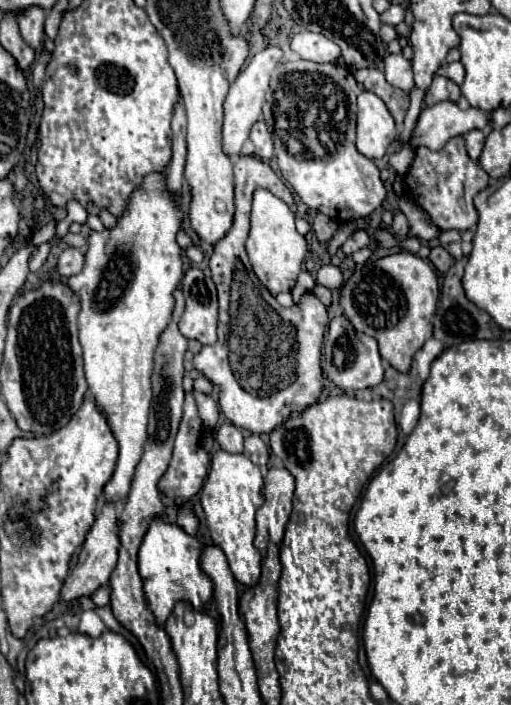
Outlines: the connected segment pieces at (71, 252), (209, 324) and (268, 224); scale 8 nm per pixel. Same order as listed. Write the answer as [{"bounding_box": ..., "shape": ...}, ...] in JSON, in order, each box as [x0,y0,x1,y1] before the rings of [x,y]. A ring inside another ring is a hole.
[{"bounding_box":[57,248,85,278],"shape":[[[65,248],[57,256],[57,272],[59,272],[59,276],[69,278],[69,276],[81,272],[83,262],[85,262],[85,258],[83,258],[83,254],[77,248]]]},{"bounding_box":[179,268,217,344],"shape":[[[189,268],[183,276],[181,290],[185,296],[185,312],[179,322],[179,330],[189,340],[199,340],[201,344],[217,342],[217,290],[211,278],[201,268]]]},{"bounding_box":[247,190,307,294],"shape":[[[255,190],[251,210],[251,232],[247,238],[247,254],[257,278],[269,288],[271,294],[291,290],[301,272],[301,264],[307,254],[305,238],[295,230],[293,210],[269,190]]]}]

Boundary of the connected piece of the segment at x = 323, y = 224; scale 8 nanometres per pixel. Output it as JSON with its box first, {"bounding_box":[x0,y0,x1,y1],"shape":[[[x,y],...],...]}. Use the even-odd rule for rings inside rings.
{"bounding_box":[313,214,337,244],"shape":[[[317,214],[315,220],[313,220],[313,232],[315,232],[315,238],[317,242],[325,244],[337,230],[337,222],[335,220],[329,220],[329,216],[325,214]]]}

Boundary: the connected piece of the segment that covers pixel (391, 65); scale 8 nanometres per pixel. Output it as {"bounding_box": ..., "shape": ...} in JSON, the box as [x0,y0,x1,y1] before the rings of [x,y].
{"bounding_box":[385,54,415,94],"shape":[[[403,54],[385,56],[385,78],[389,80],[389,84],[393,84],[395,88],[401,88],[407,94],[415,88],[411,62],[407,58],[403,58]]]}

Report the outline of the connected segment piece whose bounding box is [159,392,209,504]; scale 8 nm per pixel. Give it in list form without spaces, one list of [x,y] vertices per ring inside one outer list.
[[[185,392],[185,406],[183,406],[183,420],[175,438],[175,448],[173,448],[173,458],[169,464],[169,470],[165,472],[165,476],[159,482],[159,488],[163,494],[167,494],[169,498],[173,498],[177,504],[197,496],[197,492],[203,486],[203,480],[207,476],[207,468],[209,468],[209,454],[201,448],[199,444],[199,436],[203,430],[203,422],[199,418],[197,412],[197,404],[191,392]]]

